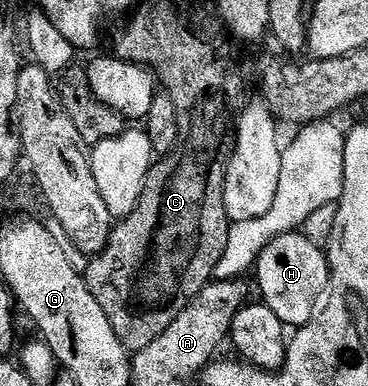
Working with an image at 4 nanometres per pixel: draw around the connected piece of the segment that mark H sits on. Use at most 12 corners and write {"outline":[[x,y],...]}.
{"outline":[[300,231],[261,252],[260,299],[306,324],[329,285],[329,258]]}

